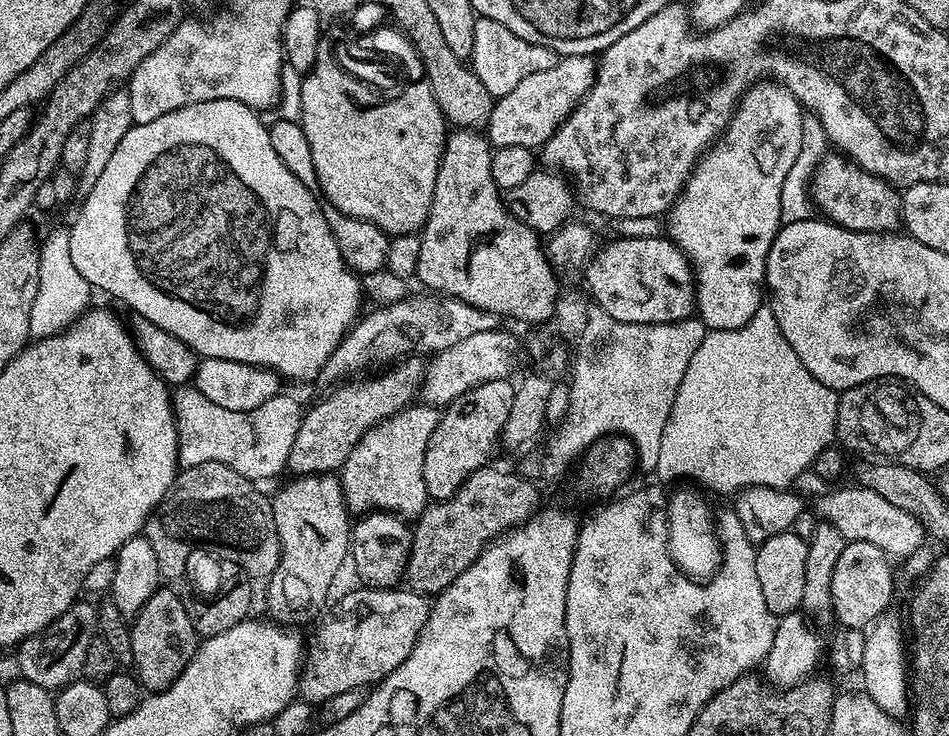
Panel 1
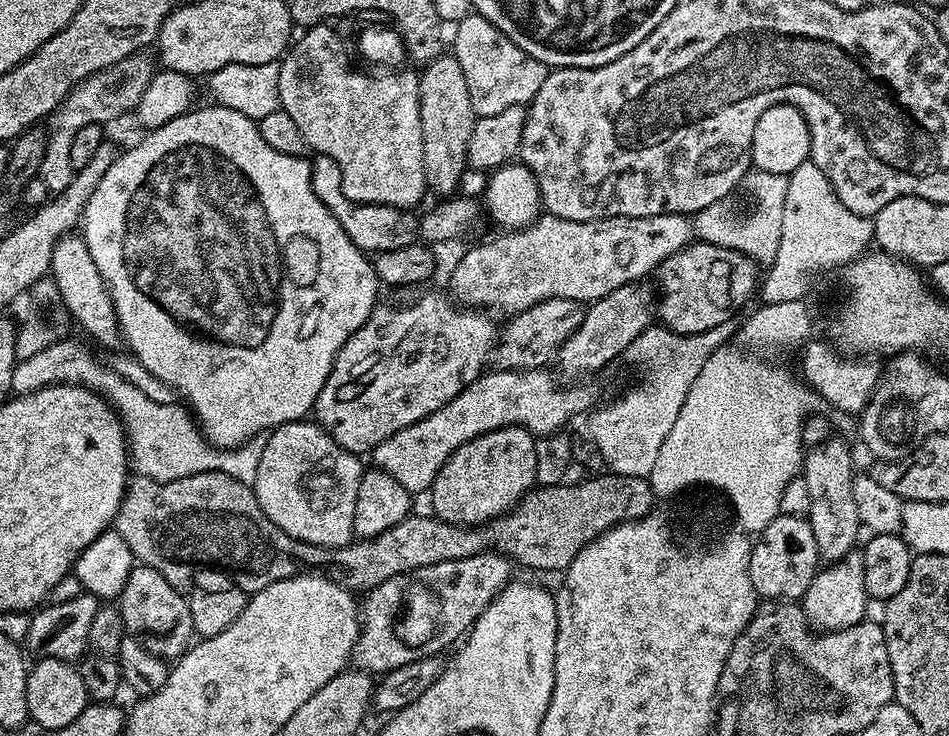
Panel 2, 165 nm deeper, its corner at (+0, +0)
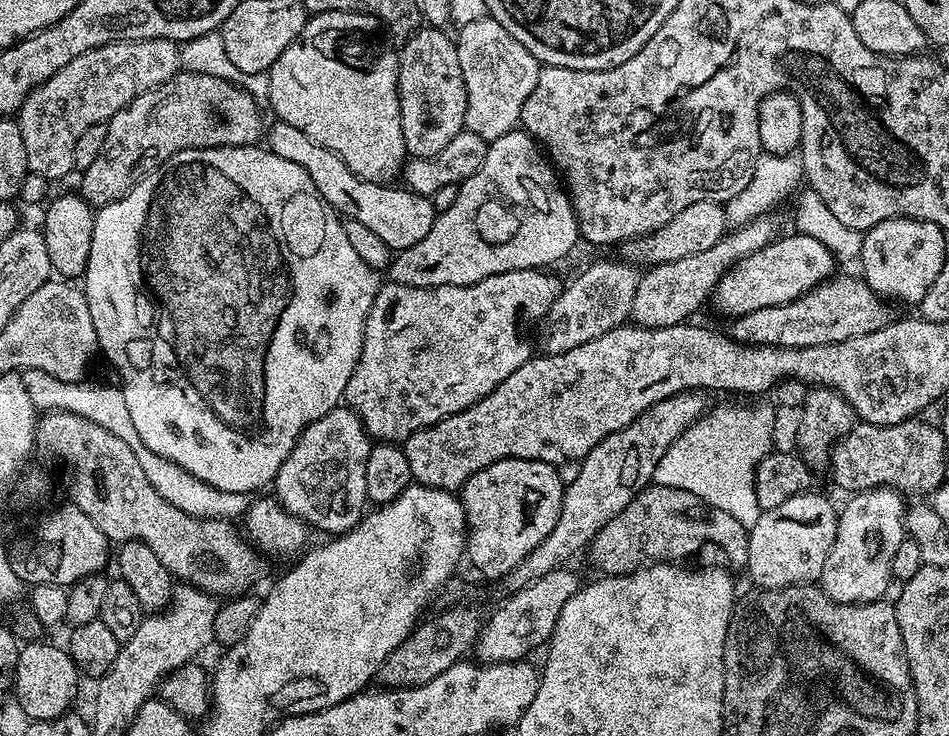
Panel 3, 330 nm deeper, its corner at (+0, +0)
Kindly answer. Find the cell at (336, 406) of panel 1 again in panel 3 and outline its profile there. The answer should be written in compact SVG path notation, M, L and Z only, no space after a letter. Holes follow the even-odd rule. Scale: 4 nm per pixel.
M523 268L494 274L490 278L482 278L482 282L474 282L466 286L447 284L433 288L417 288L415 284L407 282L385 283L376 290L376 297L370 306L370 314L364 323L362 354L358 358L358 366L354 366L354 374L350 374L350 382L346 382L343 403L351 408L354 414L360 416L362 426L368 431L369 437L376 442L403 442L413 432L428 428L442 418L453 416L474 406L474 402L486 398L486 394L493 392L502 382L506 382L506 378L510 378L510 374L514 374L514 370L518 370L518 366L522 366L527 360L532 359L534 349L532 349L532 340L528 335L531 334L536 320L543 321L547 317L550 306L558 298L562 287L562 280L560 281L556 276L547 276L548 274L547 271L539 268Z

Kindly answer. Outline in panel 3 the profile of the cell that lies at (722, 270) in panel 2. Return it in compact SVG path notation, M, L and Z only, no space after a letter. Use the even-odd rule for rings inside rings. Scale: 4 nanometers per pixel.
M797 231L793 235L781 235L762 246L762 250L754 250L754 254L730 266L730 270L722 274L712 291L711 307L716 307L727 318L745 316L754 310L766 310L766 306L782 306L786 302L794 302L829 279L834 272L832 267L838 264L831 250L806 233Z

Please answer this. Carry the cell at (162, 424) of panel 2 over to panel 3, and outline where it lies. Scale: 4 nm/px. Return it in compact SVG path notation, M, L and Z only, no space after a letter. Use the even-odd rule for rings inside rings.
M26 369L22 372L26 391L30 394L30 399L36 407L37 413L45 412L69 412L78 414L82 418L88 418L90 422L96 422L105 430L110 430L110 434L118 434L130 450L138 458L142 465L142 471L146 473L146 479L150 486L166 500L170 506L176 506L191 516L200 516L203 520L215 520L217 518L240 518L252 505L253 497L242 492L219 492L214 486L194 478L182 466L162 458L158 454L150 451L138 438L134 430L134 422L130 422L130 410L126 410L126 398L119 387L116 388L95 388L89 382L64 382L54 378L51 374L46 374L43 370Z

